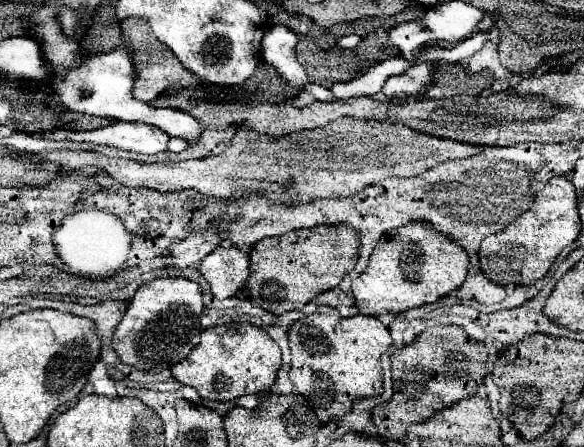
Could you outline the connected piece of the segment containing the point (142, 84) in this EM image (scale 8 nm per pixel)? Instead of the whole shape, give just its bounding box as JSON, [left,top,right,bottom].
[120,17,200,103]

